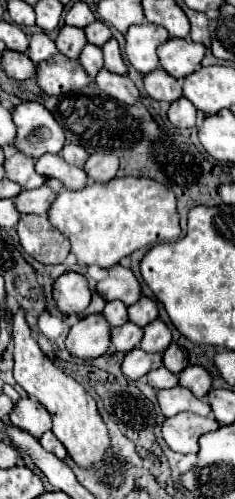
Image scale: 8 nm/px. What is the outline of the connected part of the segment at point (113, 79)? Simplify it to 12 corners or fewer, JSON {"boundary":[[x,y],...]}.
{"boundary":[[101,69],[95,83],[121,103],[139,101],[139,91],[127,75]]}

